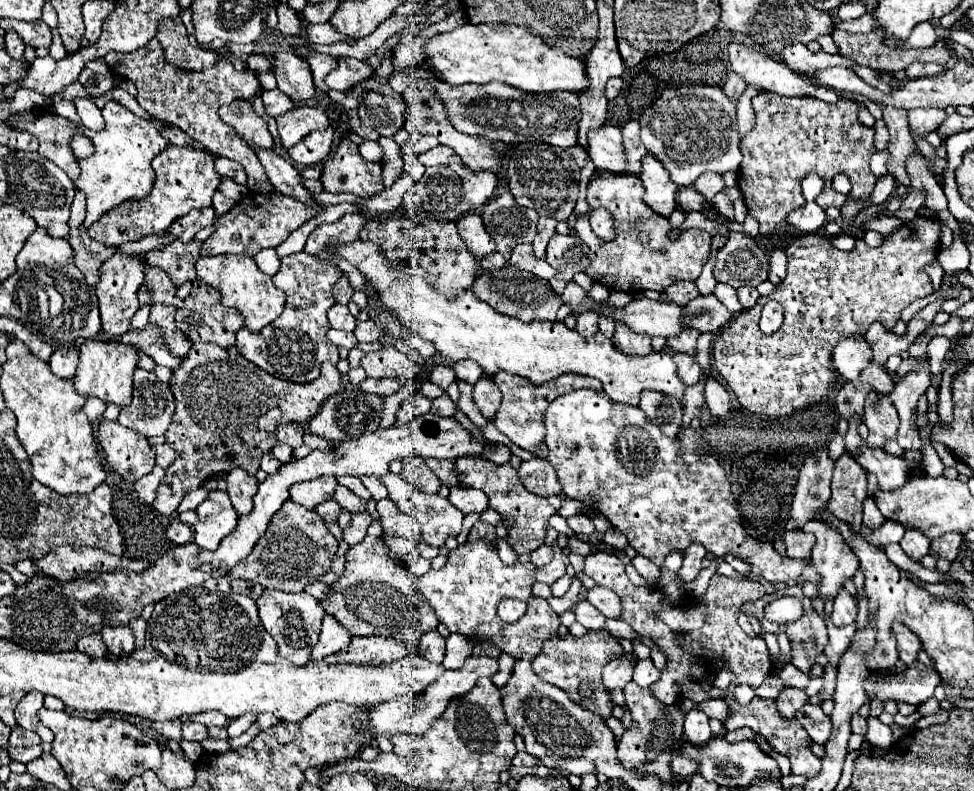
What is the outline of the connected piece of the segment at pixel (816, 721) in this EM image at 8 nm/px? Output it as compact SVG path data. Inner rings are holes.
M803 705L797 711L797 719L815 743L825 745L827 737L831 737L831 719L823 713L821 705Z

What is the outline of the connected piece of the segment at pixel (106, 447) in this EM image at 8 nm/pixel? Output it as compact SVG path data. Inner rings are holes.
M103 419L95 435L109 469L123 481L133 483L155 467L155 453L141 433L123 429L117 421Z

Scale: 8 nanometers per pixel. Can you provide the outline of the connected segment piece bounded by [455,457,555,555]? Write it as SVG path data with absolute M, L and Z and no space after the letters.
M457 457L455 471L459 477L459 485L481 489L489 497L489 507L495 509L503 521L505 519L513 521L513 527L507 527L507 543L517 555L531 553L539 545L543 545L547 533L547 521L555 513L555 509L547 503L547 499L535 497L535 493L527 491L521 485L517 469L513 469L509 463L495 465L483 457Z

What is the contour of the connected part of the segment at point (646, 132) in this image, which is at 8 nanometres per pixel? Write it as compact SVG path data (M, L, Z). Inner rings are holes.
M669 87L647 111L641 113L641 141L645 149L663 163L671 181L679 187L687 187L693 185L693 181L705 171L727 173L739 169L741 151L735 119L735 105L719 87ZM715 149L731 149L731 153L715 153ZM715 157L723 157L723 165L727 165L727 169L715 169Z

